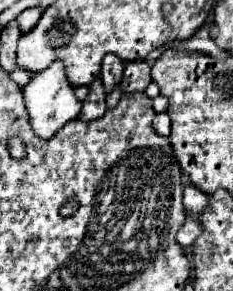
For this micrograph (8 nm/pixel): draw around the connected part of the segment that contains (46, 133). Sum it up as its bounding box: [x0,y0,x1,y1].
[23,60,81,138]

